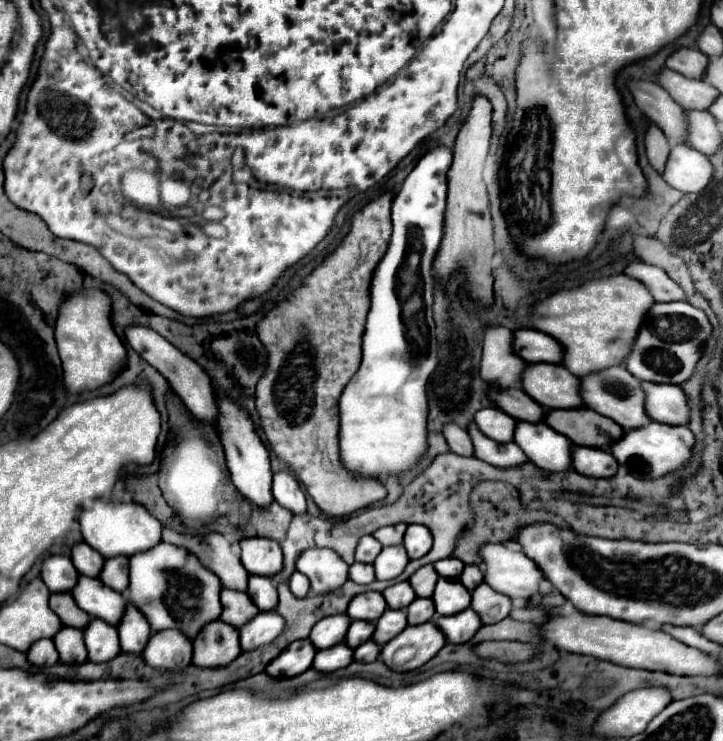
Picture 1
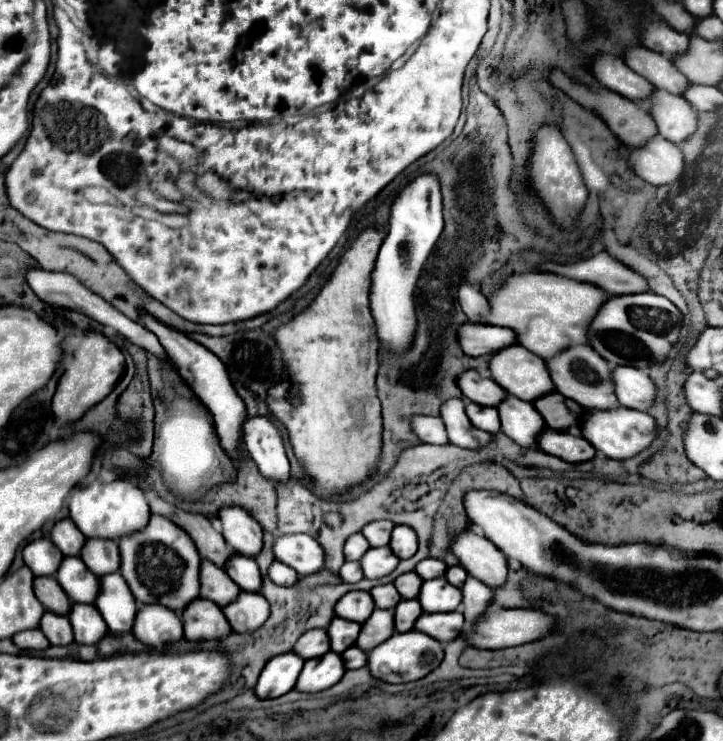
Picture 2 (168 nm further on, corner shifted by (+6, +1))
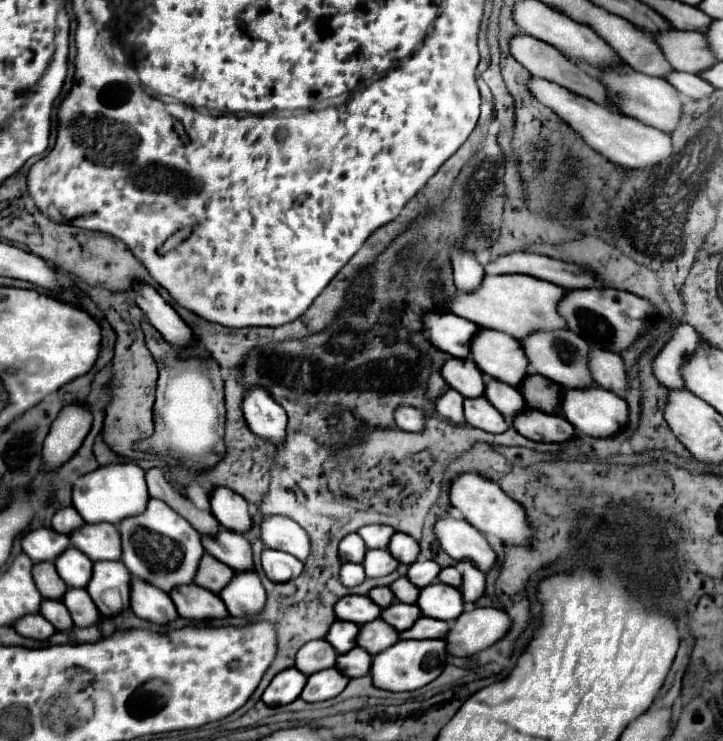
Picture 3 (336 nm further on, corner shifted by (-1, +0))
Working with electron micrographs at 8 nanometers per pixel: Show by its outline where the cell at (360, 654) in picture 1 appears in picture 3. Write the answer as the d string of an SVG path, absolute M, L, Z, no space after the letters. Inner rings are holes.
M356 646L356 648L352 648L350 652L340 654L340 656L336 658L338 670L340 670L344 676L348 676L348 678L366 676L366 674L370 672L370 664L372 664L370 654L368 654L364 648L360 648L360 646Z

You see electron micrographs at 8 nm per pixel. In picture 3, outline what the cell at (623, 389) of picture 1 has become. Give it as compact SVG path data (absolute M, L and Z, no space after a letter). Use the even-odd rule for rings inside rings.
M536 332L536 336L528 336L528 340L522 342L524 350L528 350L528 360L530 360L530 374L540 374L546 376L548 380L564 386L564 388L576 388L576 390L586 390L586 388L596 388L596 380L590 374L588 366L588 356L590 356L590 346L584 338L576 336L574 332Z

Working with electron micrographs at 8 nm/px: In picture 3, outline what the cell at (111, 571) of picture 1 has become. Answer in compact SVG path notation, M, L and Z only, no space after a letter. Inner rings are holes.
M86 524L80 532L72 532L70 542L74 548L84 552L92 562L120 560L122 542L120 532L112 524Z

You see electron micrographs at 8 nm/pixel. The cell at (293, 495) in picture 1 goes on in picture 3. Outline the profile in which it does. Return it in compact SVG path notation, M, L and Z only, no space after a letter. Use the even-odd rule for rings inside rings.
M250 388L242 408L248 428L256 436L272 442L274 446L286 442L286 412L272 400L272 396L268 396L268 392L264 392L264 388Z

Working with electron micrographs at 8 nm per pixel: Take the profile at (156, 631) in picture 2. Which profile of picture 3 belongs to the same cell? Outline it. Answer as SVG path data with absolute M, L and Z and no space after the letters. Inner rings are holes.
M140 580L132 582L132 612L154 624L168 624L178 618L170 596L158 588L152 588L150 584L140 584Z

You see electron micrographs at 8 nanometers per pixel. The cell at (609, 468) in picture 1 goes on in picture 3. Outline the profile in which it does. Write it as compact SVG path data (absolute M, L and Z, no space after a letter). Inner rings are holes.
M528 408L524 416L518 416L512 426L534 442L570 442L576 438L574 426L562 414L552 416L532 408Z

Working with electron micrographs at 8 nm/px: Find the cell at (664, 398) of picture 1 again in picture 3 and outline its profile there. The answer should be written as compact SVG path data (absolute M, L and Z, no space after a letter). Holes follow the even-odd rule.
M598 348L590 350L590 370L594 380L618 396L624 396L630 388L630 378L624 368L624 360L614 352L600 352Z

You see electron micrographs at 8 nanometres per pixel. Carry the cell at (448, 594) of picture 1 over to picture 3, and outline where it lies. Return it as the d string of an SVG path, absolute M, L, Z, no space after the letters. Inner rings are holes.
M434 582L420 590L418 608L428 618L440 618L440 620L456 620L464 610L464 600L458 588L452 588L442 582Z

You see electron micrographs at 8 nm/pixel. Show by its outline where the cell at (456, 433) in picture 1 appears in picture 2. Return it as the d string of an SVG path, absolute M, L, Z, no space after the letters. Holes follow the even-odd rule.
M415 415L413 417L413 433L423 441L423 443L435 443L435 445L445 445L449 443L445 425L439 417L429 417L429 415Z

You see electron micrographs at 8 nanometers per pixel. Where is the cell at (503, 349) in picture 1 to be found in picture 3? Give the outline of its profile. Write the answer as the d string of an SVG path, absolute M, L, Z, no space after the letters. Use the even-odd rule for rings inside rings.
M452 252L452 268L456 288L464 294L472 294L484 280L484 268L478 264L472 252Z

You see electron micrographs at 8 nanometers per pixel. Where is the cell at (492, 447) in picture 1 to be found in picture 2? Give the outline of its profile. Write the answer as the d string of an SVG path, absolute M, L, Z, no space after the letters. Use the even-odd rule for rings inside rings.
M449 399L441 405L441 419L445 423L449 443L465 449L479 449L491 443L493 435L477 429L471 425L469 417L465 415L465 405L461 399Z

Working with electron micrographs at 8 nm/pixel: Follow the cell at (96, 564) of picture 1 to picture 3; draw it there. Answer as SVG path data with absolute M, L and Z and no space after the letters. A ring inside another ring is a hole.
M72 506L58 510L54 514L54 518L52 518L52 528L56 532L60 532L60 534L72 534L80 526L84 526L84 520L82 520L82 516Z

